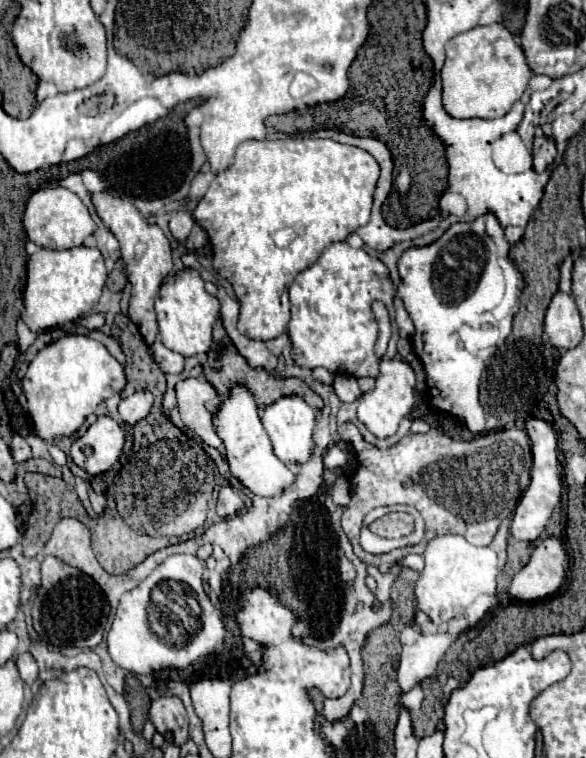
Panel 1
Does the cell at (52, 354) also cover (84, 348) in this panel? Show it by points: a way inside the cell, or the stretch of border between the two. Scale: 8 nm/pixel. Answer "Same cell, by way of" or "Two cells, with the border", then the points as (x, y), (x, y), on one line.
Same cell, by way of (56, 349)

